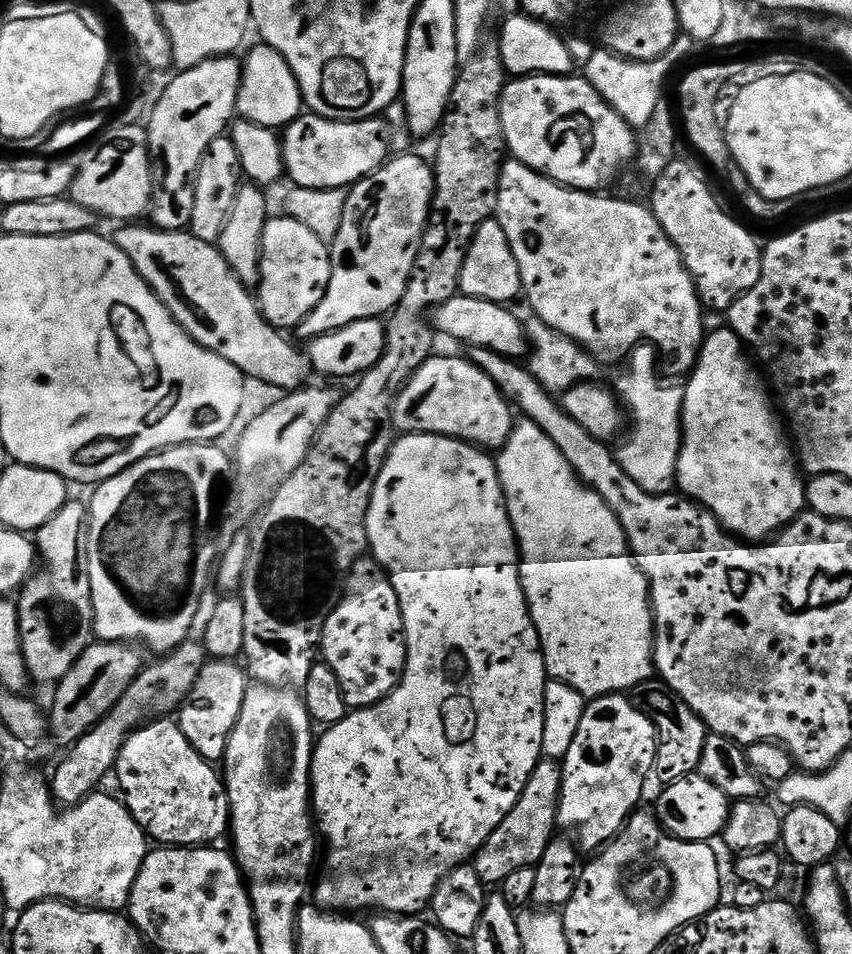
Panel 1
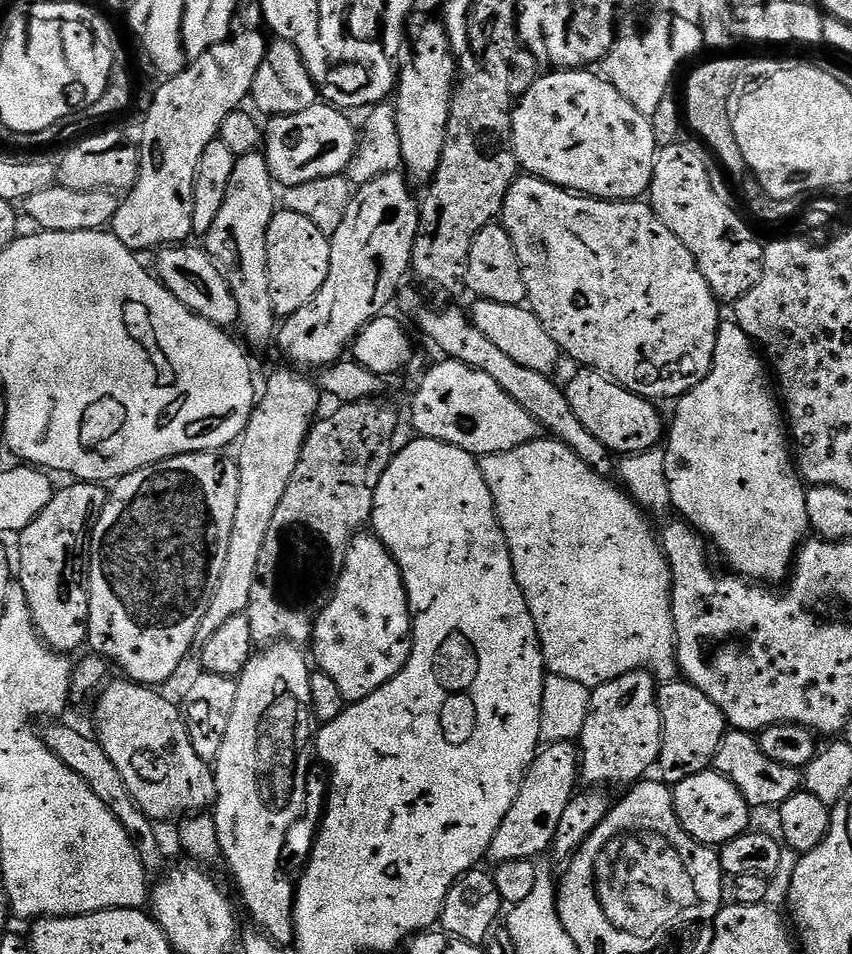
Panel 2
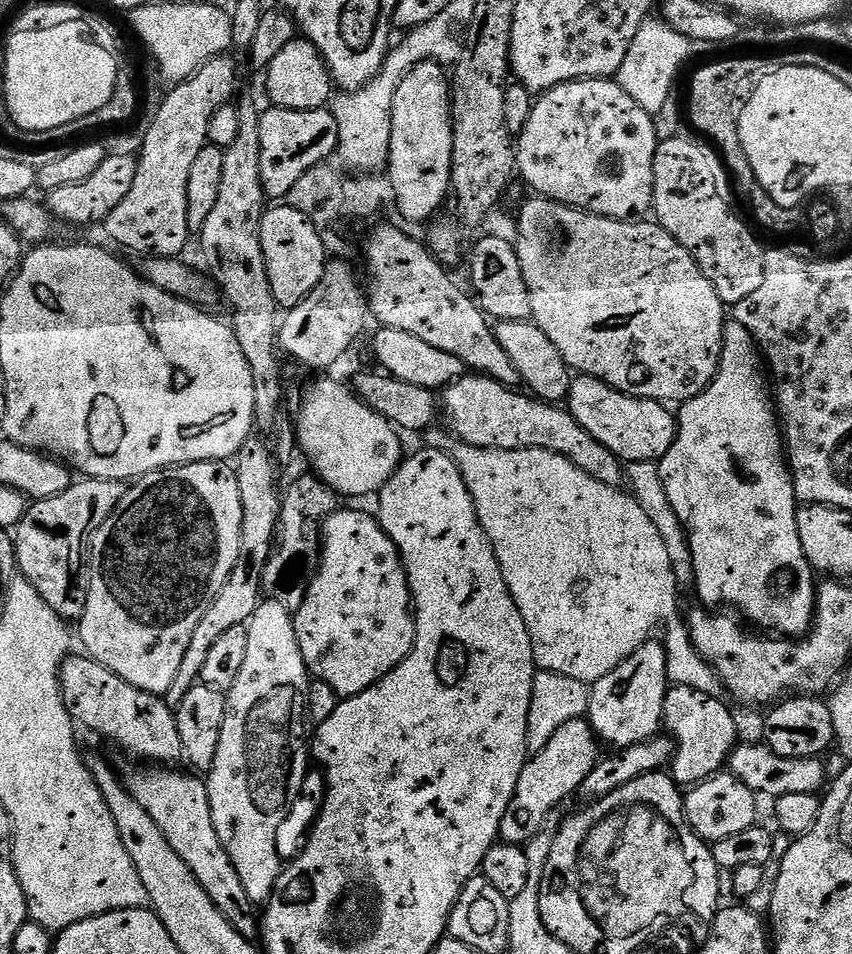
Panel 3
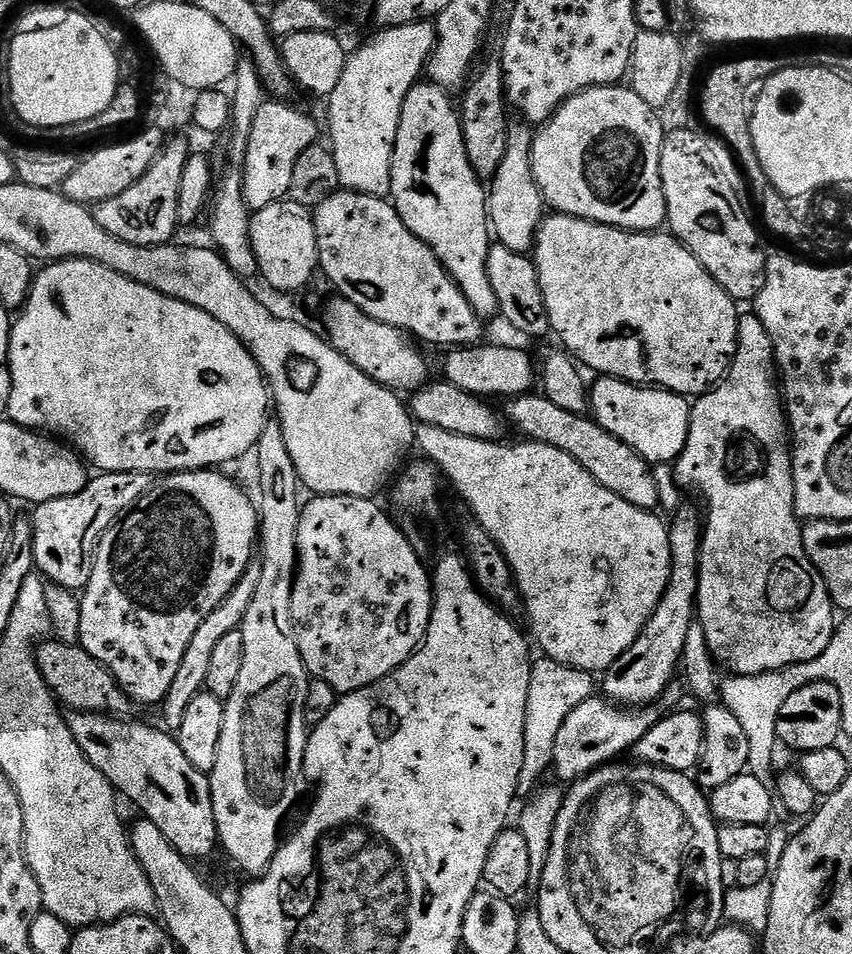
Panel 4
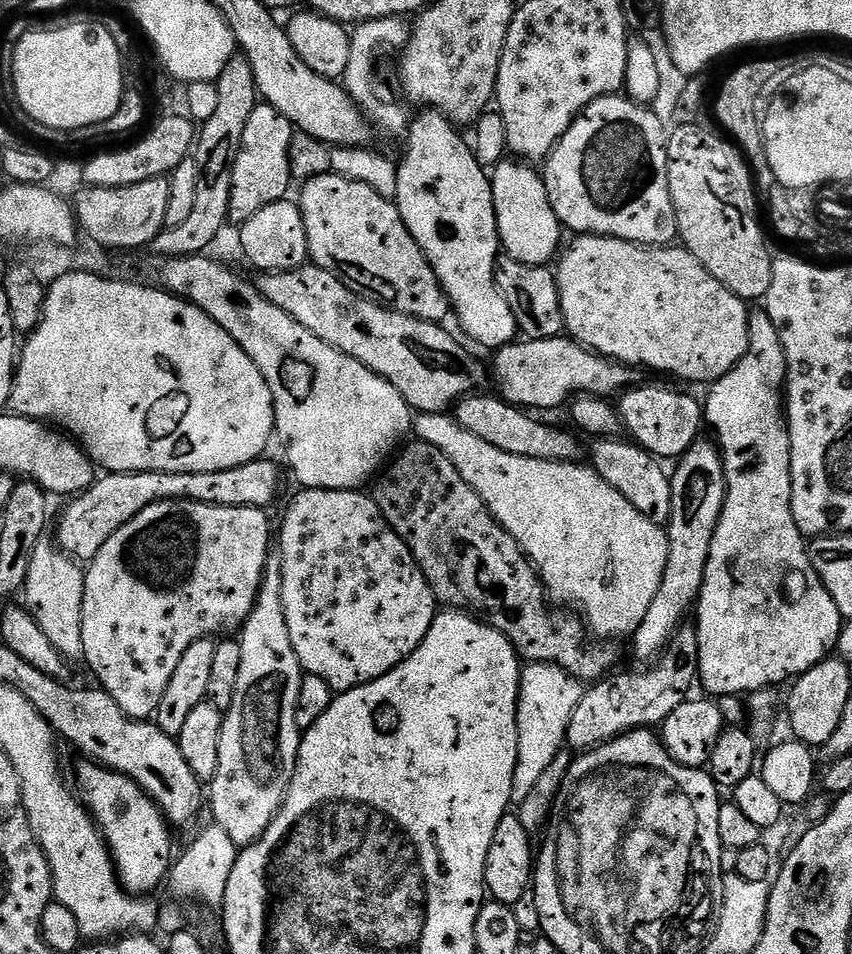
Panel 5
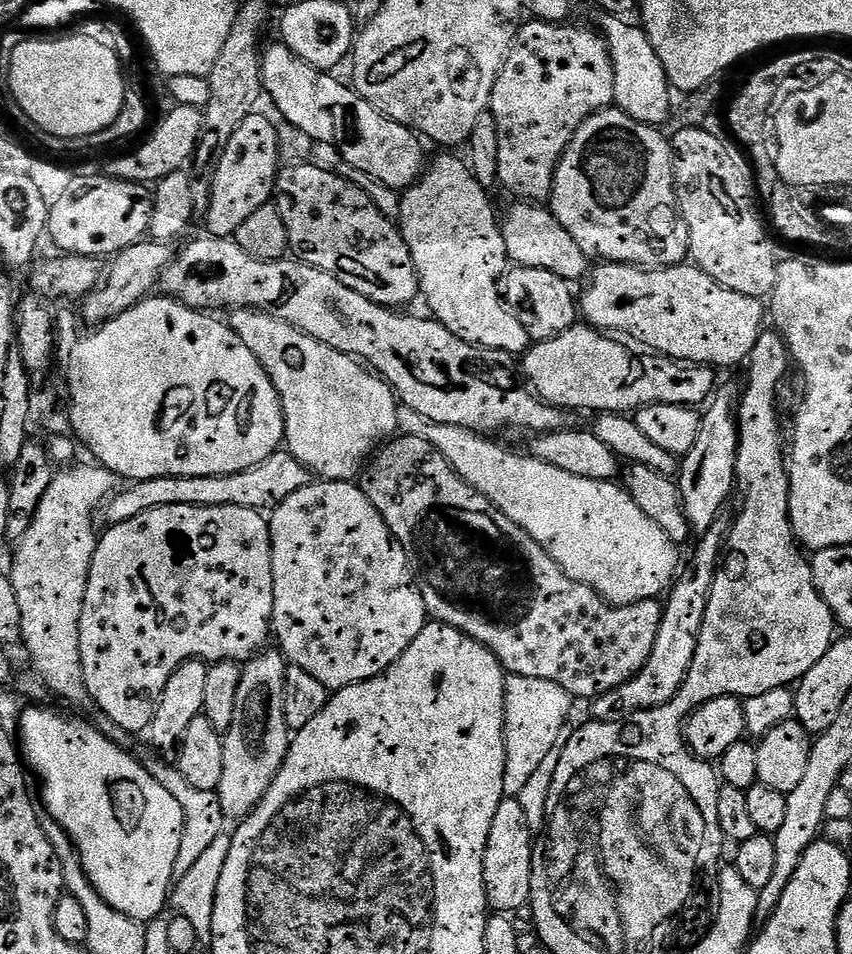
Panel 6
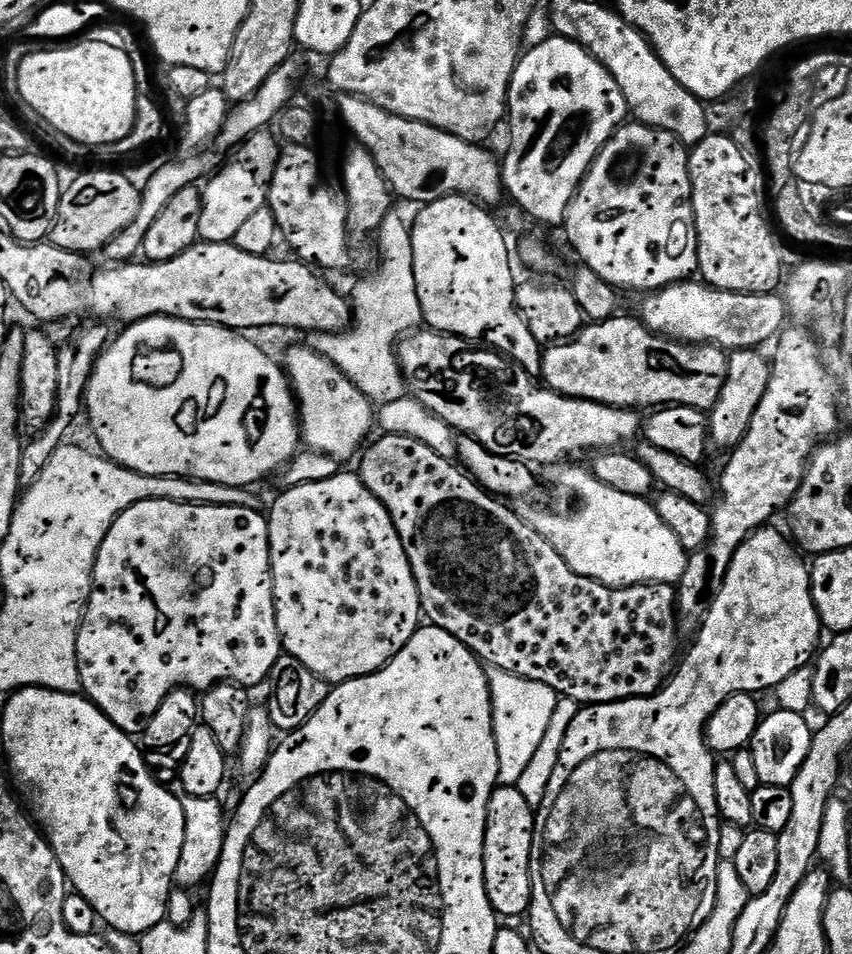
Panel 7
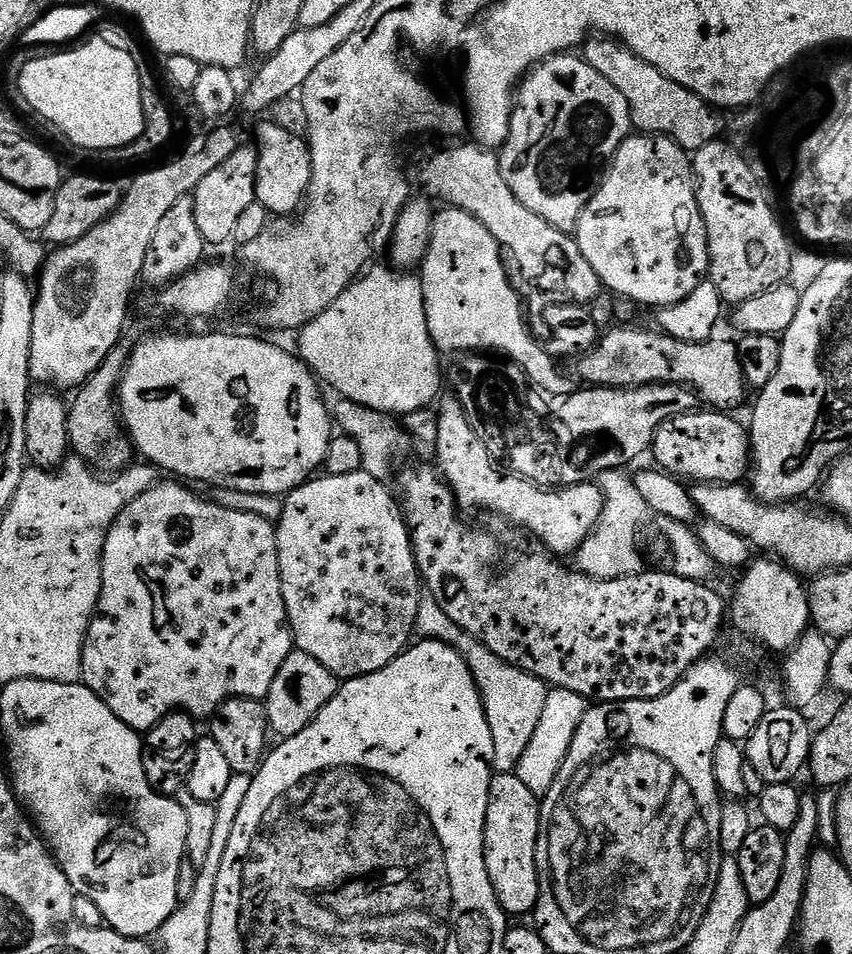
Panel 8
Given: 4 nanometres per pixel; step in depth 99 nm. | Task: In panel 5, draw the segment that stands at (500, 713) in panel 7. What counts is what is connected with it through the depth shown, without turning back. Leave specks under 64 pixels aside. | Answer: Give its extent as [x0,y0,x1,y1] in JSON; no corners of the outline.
[512,663,585,804]

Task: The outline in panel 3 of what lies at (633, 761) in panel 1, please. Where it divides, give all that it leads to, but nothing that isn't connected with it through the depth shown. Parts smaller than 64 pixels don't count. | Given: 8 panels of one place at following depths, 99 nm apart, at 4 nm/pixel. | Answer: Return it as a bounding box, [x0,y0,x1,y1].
[586,639,669,749]

